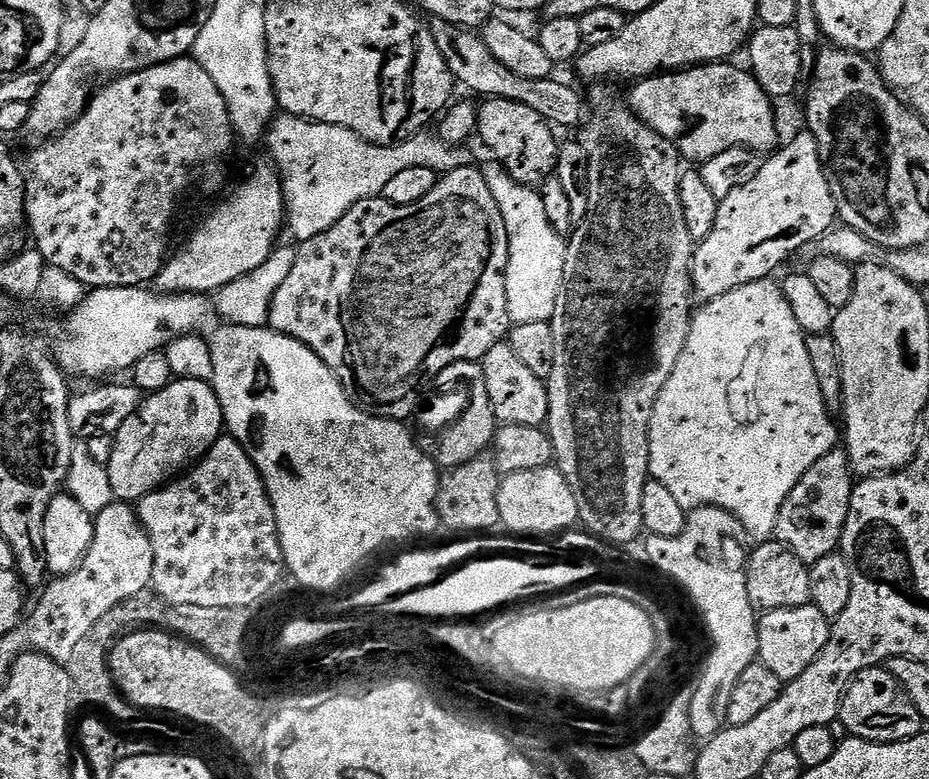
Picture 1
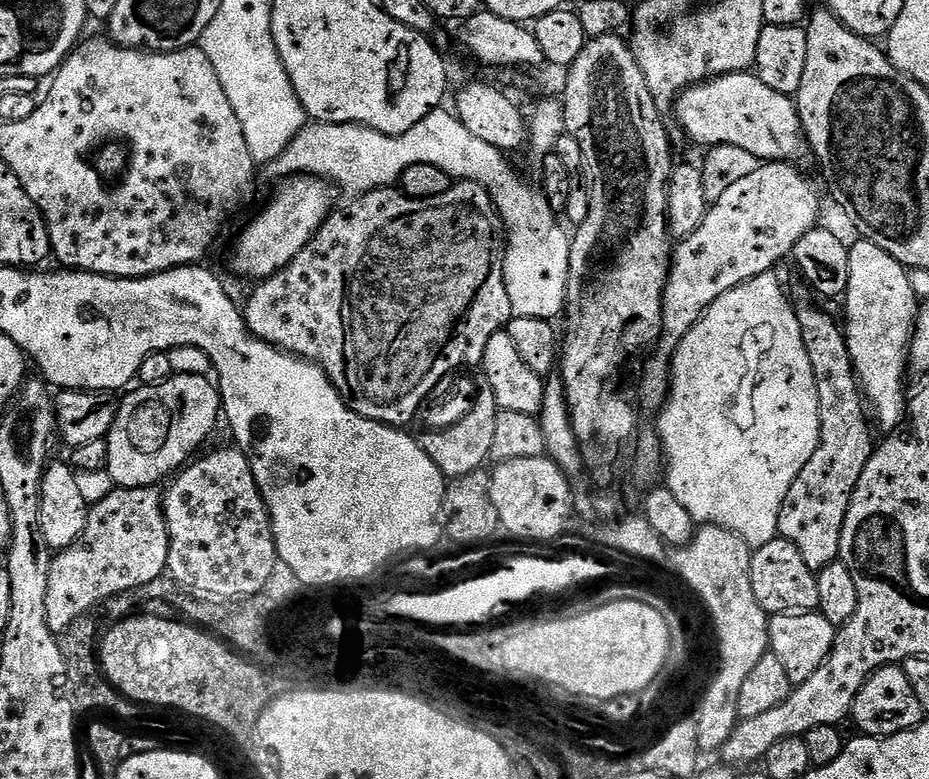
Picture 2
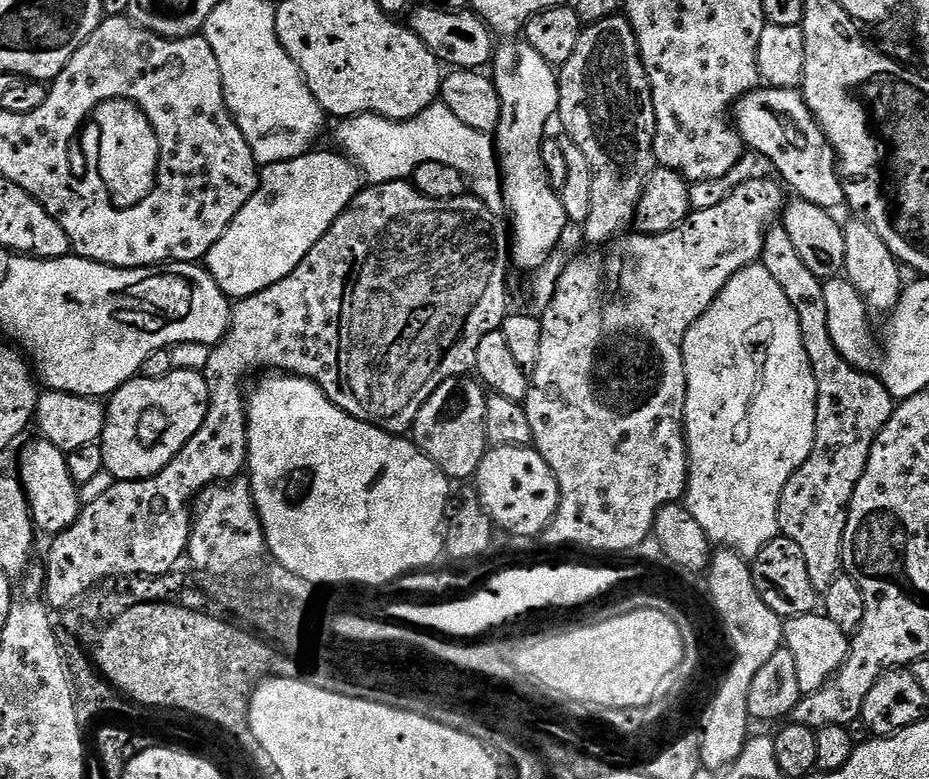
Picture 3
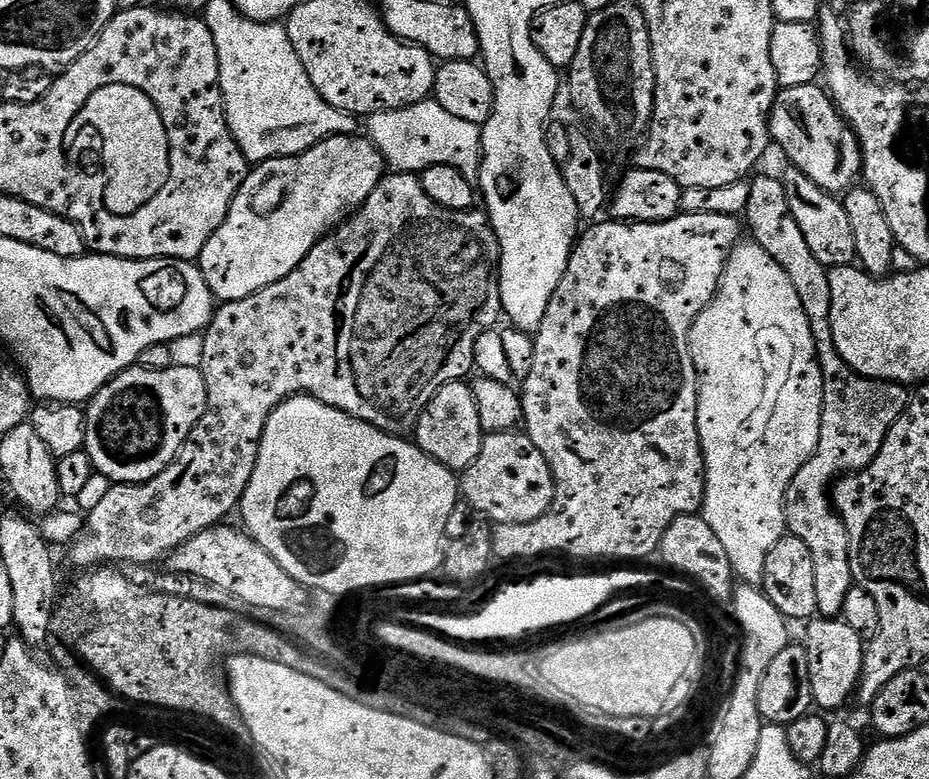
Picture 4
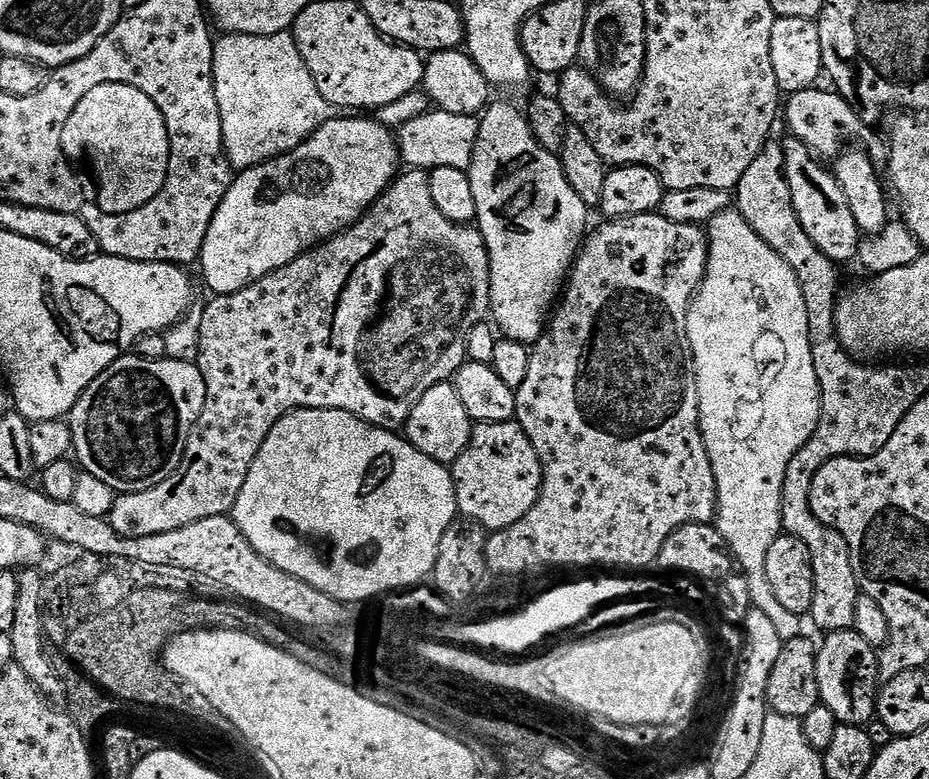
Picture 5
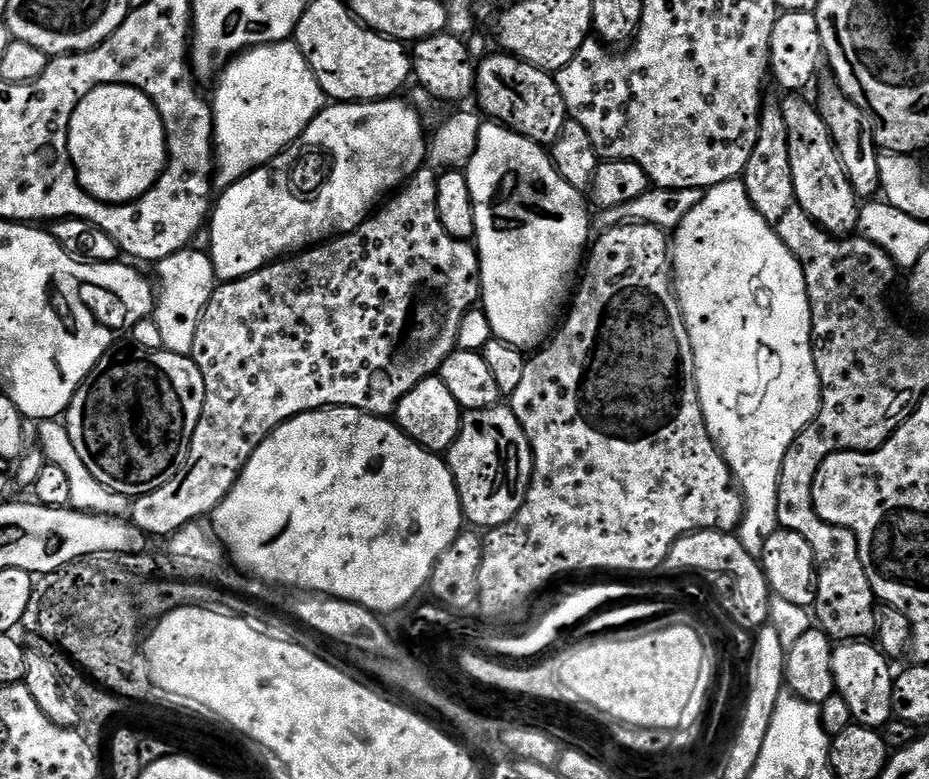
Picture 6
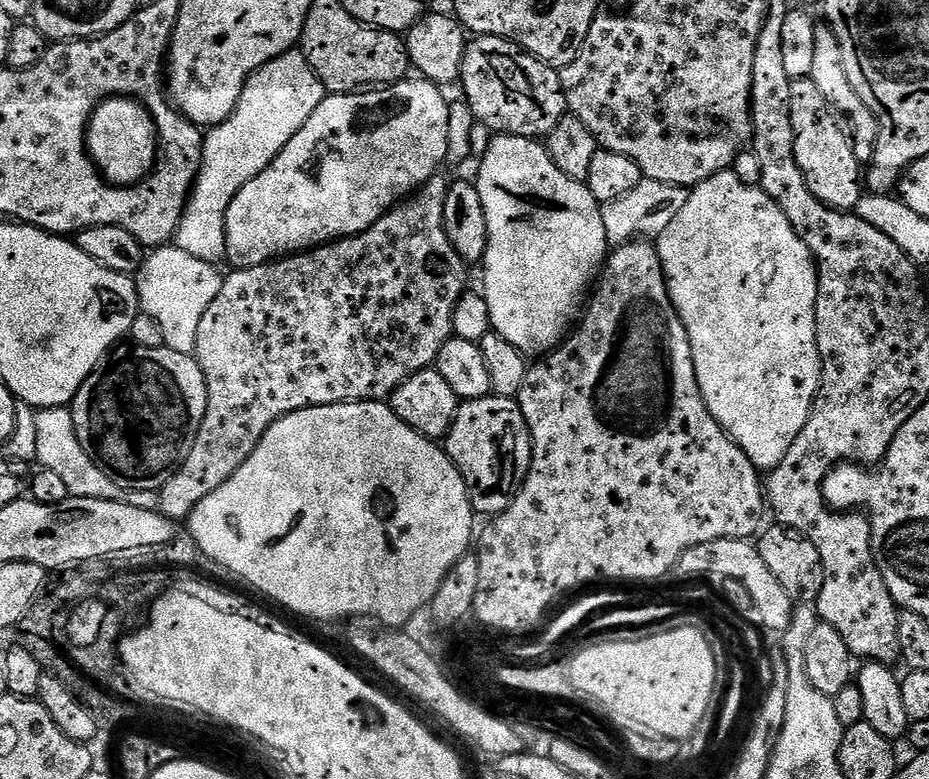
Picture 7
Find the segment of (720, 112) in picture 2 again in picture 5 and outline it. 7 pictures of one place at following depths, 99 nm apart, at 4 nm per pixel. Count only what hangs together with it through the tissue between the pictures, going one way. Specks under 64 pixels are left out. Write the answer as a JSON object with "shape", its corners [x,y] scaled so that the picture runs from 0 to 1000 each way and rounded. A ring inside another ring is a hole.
{"shape":[[[886,112],[869,113],[851,119],[843,140],[843,153],[848,153],[848,164],[856,178],[862,180],[879,202],[899,203],[909,194],[914,182],[921,182],[932,168],[932,160],[925,144],[899,116],[886,118]],[[913,180],[913,181],[912,181]]]}

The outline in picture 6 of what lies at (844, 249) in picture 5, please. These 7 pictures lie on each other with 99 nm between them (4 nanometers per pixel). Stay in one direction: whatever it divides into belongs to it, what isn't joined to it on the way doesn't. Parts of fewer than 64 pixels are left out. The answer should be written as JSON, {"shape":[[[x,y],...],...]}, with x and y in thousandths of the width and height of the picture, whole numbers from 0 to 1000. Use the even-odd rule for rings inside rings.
{"shape":[[[848,121],[843,126],[855,249],[863,270],[868,270],[876,286],[895,298],[897,303],[912,304],[922,297],[926,285],[924,253],[906,213],[904,199],[900,196],[893,167],[889,157],[885,157],[883,142],[873,127],[864,128],[867,125],[861,121]]]}

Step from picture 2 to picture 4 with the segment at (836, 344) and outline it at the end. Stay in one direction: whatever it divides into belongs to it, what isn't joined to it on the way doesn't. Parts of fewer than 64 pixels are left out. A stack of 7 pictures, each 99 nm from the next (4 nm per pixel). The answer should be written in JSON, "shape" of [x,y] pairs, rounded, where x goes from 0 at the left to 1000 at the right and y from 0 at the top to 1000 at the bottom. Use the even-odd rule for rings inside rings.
{"shape":[[[818,226],[807,235],[807,259],[803,259],[799,273],[803,293],[809,297],[808,307],[855,362],[859,383],[868,398],[872,424],[878,440],[878,461],[883,465],[887,510],[885,511],[885,537],[881,573],[876,583],[865,594],[863,603],[855,608],[844,641],[844,675],[851,687],[863,691],[872,701],[876,716],[876,743],[881,768],[881,787],[887,793],[904,791],[911,773],[911,763],[919,752],[915,732],[915,691],[909,666],[900,656],[893,635],[901,616],[919,606],[927,606],[949,578],[949,567],[958,557],[962,542],[977,524],[980,503],[972,493],[957,488],[938,488],[924,480],[902,454],[893,424],[893,357],[891,345],[868,316],[863,294],[850,275],[850,259],[846,259],[843,230]]]}

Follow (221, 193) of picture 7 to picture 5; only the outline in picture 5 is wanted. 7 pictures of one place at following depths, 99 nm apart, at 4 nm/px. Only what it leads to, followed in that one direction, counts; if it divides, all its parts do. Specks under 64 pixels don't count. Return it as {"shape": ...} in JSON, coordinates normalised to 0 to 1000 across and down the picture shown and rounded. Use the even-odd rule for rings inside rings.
{"shape":[[[313,40],[290,46],[238,45],[230,56],[230,105],[239,151],[241,195],[254,218],[272,216],[274,211],[283,211],[305,195],[316,193],[360,149],[357,134],[347,126],[329,80],[325,80]]]}

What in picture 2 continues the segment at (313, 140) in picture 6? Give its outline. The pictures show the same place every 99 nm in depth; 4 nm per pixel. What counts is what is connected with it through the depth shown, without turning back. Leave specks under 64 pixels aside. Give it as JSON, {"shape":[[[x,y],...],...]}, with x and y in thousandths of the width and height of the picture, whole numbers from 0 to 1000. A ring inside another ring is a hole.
{"shape":[[[320,223],[307,230],[306,236],[293,252],[293,258],[268,285],[250,323],[250,344],[258,354],[264,354],[270,362],[279,362],[294,354],[295,350],[304,348],[319,327],[330,316],[340,303],[341,295],[349,289],[355,276],[353,267],[353,241],[346,227],[330,223]]]}

